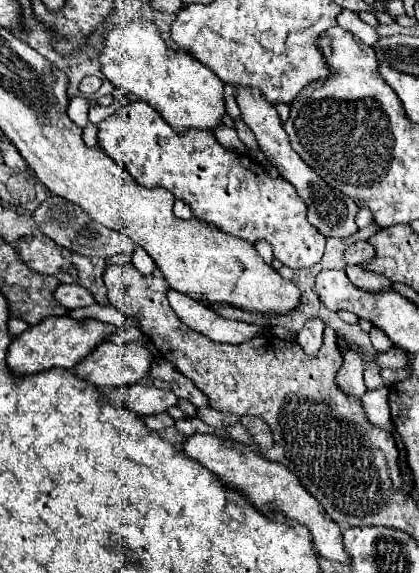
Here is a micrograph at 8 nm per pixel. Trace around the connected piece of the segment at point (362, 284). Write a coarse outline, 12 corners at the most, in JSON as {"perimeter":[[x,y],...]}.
{"perimeter":[[361,266],[347,268],[347,278],[365,292],[391,290],[391,282]]}

